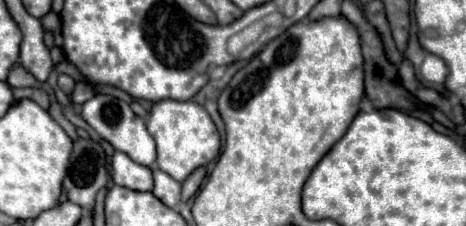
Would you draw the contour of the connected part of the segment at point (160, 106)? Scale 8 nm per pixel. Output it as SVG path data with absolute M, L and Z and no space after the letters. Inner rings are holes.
M194 100L156 102L148 118L148 132L156 140L158 168L162 172L168 172L174 180L180 180L180 182L184 182L198 166L210 164L220 154L220 134L210 114Z

